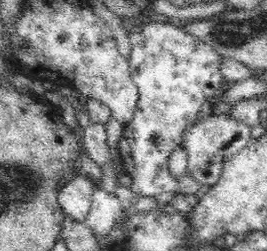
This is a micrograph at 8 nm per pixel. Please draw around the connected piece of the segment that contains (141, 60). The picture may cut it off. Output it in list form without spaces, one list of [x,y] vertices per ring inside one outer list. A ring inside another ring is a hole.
[[[149,22],[146,24],[127,24],[126,31],[128,33],[128,37],[130,40],[131,52],[128,59],[128,65],[130,68],[130,74],[132,75],[132,79],[137,86],[139,91],[139,98],[137,104],[137,110],[133,112],[133,118],[131,122],[127,122],[123,126],[123,135],[121,136],[121,140],[119,142],[119,154],[121,155],[120,161],[125,171],[128,173],[128,176],[131,178],[129,190],[132,190],[138,197],[157,197],[159,194],[164,194],[164,192],[180,192],[180,194],[193,194],[200,189],[201,184],[197,183],[189,173],[186,172],[186,176],[182,177],[181,179],[175,179],[173,175],[171,175],[171,170],[169,169],[169,156],[179,147],[182,145],[182,136],[184,132],[189,127],[190,124],[196,123],[199,110],[201,110],[201,106],[205,104],[205,102],[209,102],[212,105],[212,102],[215,99],[220,99],[222,94],[225,92],[221,90],[221,86],[225,84],[223,75],[219,70],[220,62],[222,61],[223,56],[220,56],[218,52],[215,52],[213,48],[211,48],[208,44],[205,44],[202,40],[199,40],[196,36],[193,36],[189,32],[185,32],[185,29],[179,28],[177,25],[173,25],[171,23],[161,23],[161,22]],[[154,137],[159,137],[158,143],[154,143]]]

